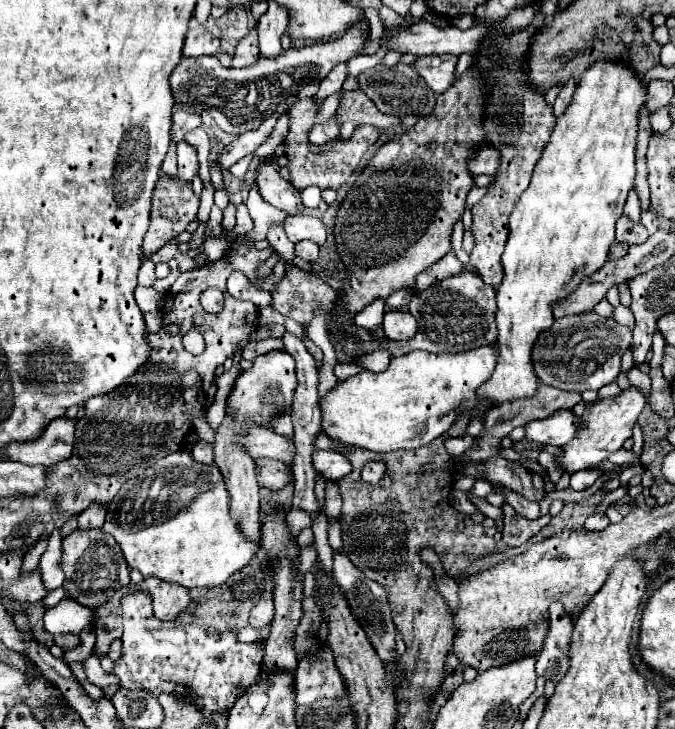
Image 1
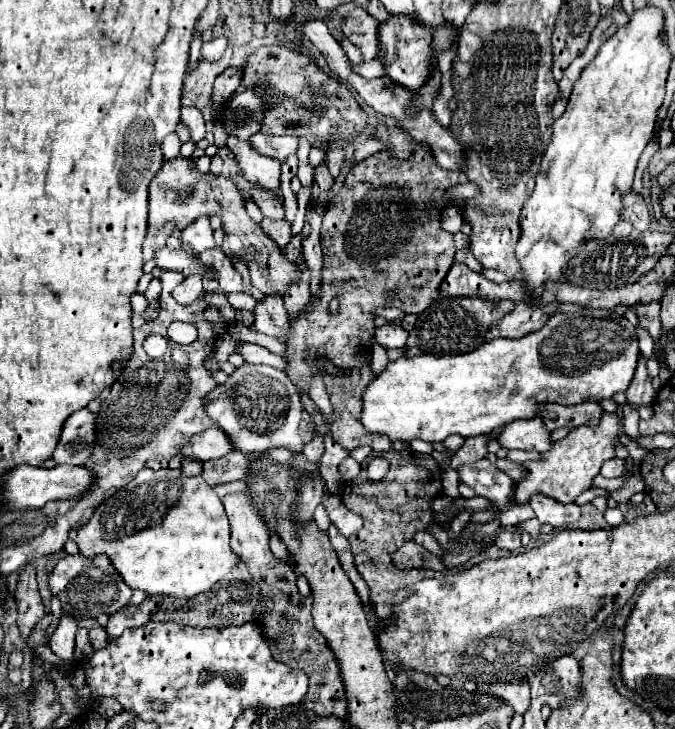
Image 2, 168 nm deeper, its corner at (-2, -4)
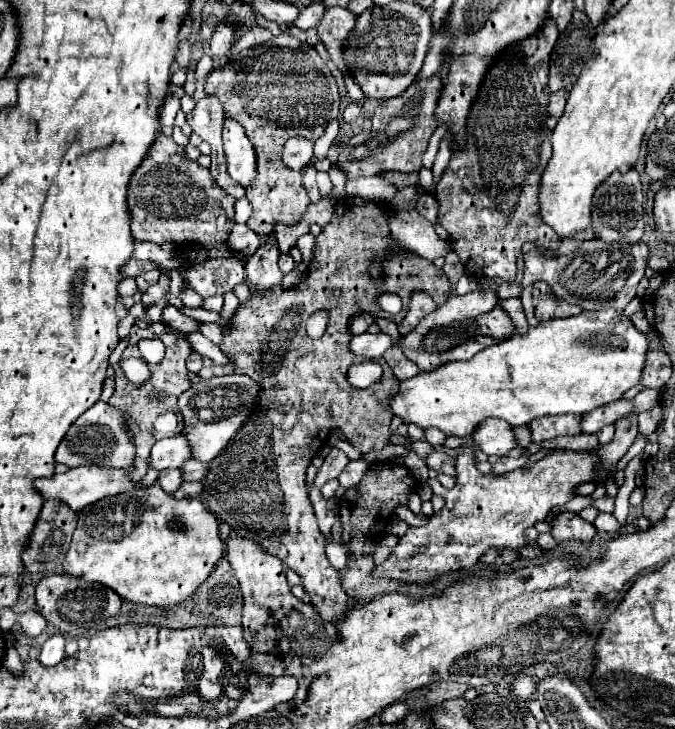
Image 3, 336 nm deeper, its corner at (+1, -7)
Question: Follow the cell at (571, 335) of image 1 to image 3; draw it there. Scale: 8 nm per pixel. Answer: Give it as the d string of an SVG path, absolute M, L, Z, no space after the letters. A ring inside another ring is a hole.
M605 309L581 313L569 319L551 319L539 323L537 327L529 327L523 335L479 351L469 361L453 361L431 373L419 373L407 381L401 381L401 389L391 401L391 411L405 423L415 423L421 429L437 427L445 435L455 437L471 435L477 423L485 417L505 419L511 425L527 425L543 415L589 413L609 401L621 399L625 391L639 383L647 361L647 351L647 337L635 329L623 311Z

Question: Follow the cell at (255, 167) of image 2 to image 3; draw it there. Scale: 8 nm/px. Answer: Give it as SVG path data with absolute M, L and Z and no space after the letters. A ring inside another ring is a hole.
M229 117L225 119L223 125L223 151L227 159L229 177L241 183L243 187L249 185L255 179L255 169L257 169L255 151L243 127Z

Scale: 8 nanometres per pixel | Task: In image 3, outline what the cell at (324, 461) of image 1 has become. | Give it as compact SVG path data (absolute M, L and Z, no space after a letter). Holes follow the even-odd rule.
M359 459L359 461L351 461L349 463L349 467L345 467L345 471L339 475L339 481L341 481L341 485L343 487L353 487L353 485L357 485L361 479L363 479L363 475L365 475L365 471L369 469L369 461L365 461L365 459Z

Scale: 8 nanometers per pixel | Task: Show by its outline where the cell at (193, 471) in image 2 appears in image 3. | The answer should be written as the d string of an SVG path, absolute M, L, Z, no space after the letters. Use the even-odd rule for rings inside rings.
M173 469L173 471L161 471L159 477L157 477L157 483L161 485L161 489L165 493L173 493L179 485L181 485L181 471L179 469Z

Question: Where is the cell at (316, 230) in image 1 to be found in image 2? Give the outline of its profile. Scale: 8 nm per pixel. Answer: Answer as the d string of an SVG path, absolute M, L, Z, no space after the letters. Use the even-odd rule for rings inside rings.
M264 218L260 226L264 226L264 232L266 232L270 238L274 238L274 242L276 242L280 248L284 248L284 246L292 240L292 226L290 226L290 222L286 222L286 220Z

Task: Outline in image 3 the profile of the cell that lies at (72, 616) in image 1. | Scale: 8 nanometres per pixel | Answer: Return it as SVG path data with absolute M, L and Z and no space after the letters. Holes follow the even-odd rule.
M59 633L53 635L53 637L41 647L41 655L39 655L41 665L45 665L45 667L53 667L53 665L57 665L57 663L65 657L63 647L65 647L65 639L63 639L63 635L59 635Z

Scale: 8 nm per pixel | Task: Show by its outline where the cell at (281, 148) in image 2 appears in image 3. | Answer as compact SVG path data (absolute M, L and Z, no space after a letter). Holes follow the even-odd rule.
M289 139L283 149L283 161L287 167L301 171L313 157L313 141L309 139Z

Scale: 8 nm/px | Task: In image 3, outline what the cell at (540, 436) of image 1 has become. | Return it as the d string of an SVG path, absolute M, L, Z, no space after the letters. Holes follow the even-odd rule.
M485 419L471 437L485 455L505 455L517 447L513 431L503 419Z

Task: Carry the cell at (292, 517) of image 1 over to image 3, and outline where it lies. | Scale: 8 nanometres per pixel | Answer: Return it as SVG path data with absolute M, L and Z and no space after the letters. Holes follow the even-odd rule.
M333 447L331 453L325 457L325 463L323 463L323 467L319 469L313 485L315 485L315 487L325 485L329 479L335 479L347 465L349 465L349 457L347 457L341 449L335 449L335 447Z

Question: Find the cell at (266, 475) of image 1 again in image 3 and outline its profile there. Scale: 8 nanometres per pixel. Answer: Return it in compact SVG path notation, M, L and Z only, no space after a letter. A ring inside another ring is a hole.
M189 459L181 465L181 477L183 481L201 481L201 475L205 475L207 463L195 463L195 459Z

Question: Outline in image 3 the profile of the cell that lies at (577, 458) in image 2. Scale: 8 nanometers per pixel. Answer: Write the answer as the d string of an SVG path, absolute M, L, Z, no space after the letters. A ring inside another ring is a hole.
M461 445L455 465L457 485L453 489L443 489L437 479L426 481L435 495L445 499L445 507L431 515L423 527L409 527L387 561L375 567L373 577L389 577L425 587L453 571L473 569L479 557L489 549L521 551L523 547L539 547L535 541L527 539L525 529L543 521L551 507L571 501L575 497L575 487L593 479L595 465L597 455L555 451L537 461L531 469L515 469L505 475L483 475L477 471L475 461L471 461L471 449Z

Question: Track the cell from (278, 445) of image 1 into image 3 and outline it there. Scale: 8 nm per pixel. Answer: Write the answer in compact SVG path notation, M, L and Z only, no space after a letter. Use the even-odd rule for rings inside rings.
M175 435L169 439L161 439L153 445L149 455L149 469L177 469L183 465L183 461L189 459L189 443L185 443L185 437Z

